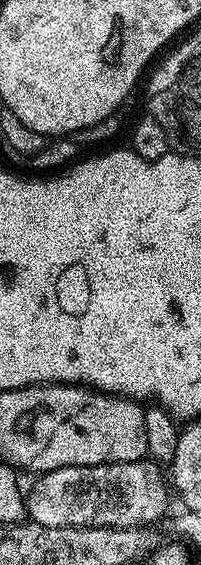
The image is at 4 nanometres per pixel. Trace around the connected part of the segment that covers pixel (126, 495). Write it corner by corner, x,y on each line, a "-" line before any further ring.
152,460
140,462
112,462
94,466
64,466
46,470
27,494
27,518
47,528
64,526
114,526
117,530
124,526
148,527
148,522
157,522
169,506
171,490
167,478
161,475
162,467

